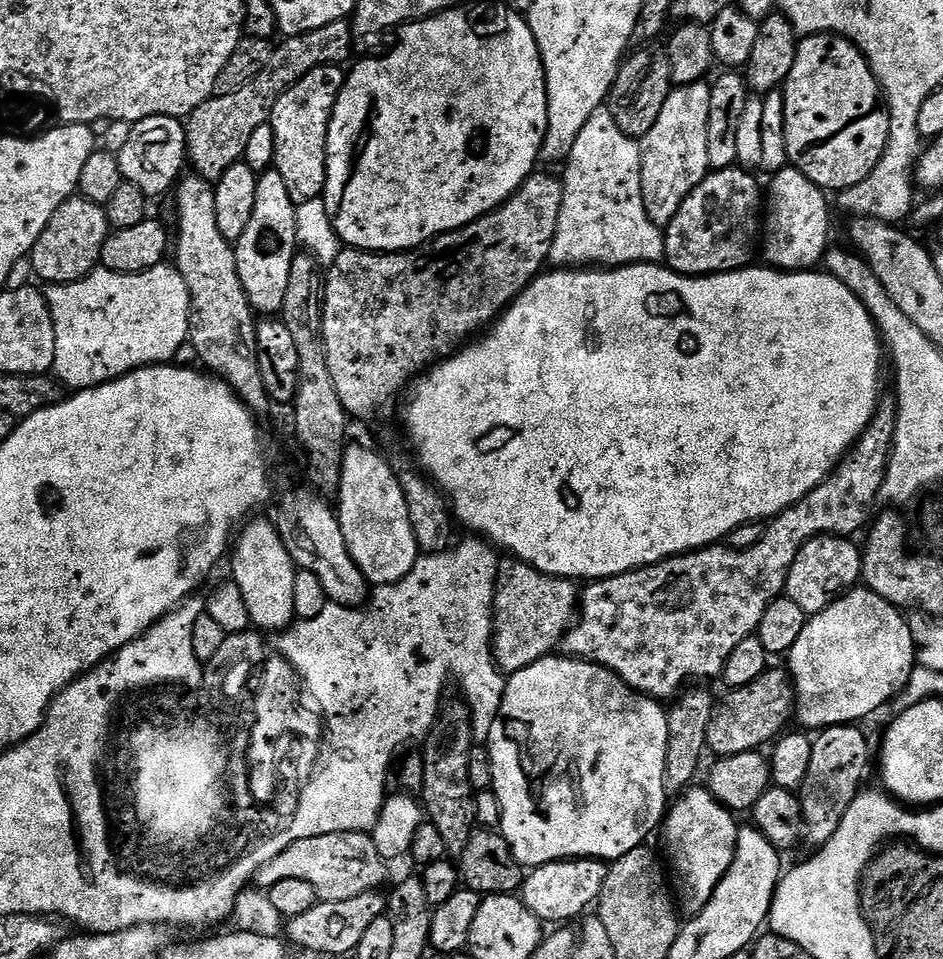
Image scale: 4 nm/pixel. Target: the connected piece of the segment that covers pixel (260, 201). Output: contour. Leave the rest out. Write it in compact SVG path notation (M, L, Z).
M265 170L258 176L258 194L254 194L254 215L246 234L235 241L236 261L242 284L253 309L260 314L276 314L286 302L286 286L290 286L290 268L298 251L296 239L296 206L286 190L282 174Z

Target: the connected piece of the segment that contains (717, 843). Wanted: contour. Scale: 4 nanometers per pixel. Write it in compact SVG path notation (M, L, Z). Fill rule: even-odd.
M704 786L689 788L669 807L662 833L664 832L664 840L668 843L667 863L670 868L672 863L672 868L676 871L674 888L685 917L697 916L708 905L718 882L734 862L736 846L742 836L741 829L736 829L736 820L737 817L716 801Z

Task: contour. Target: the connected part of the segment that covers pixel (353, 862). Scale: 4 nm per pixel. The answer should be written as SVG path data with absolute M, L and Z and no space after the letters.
M339 832L338 834L318 834L318 838L296 838L282 854L274 854L266 866L258 870L254 884L261 890L278 886L278 882L290 882L290 878L298 878L298 882L310 882L314 886L320 900L345 900L358 898L358 894L375 892L384 880L386 862L378 854L378 846L374 846L371 835L366 832Z

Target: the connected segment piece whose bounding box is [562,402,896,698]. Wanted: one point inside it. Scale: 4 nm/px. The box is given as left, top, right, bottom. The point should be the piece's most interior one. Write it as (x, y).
(680, 619)

